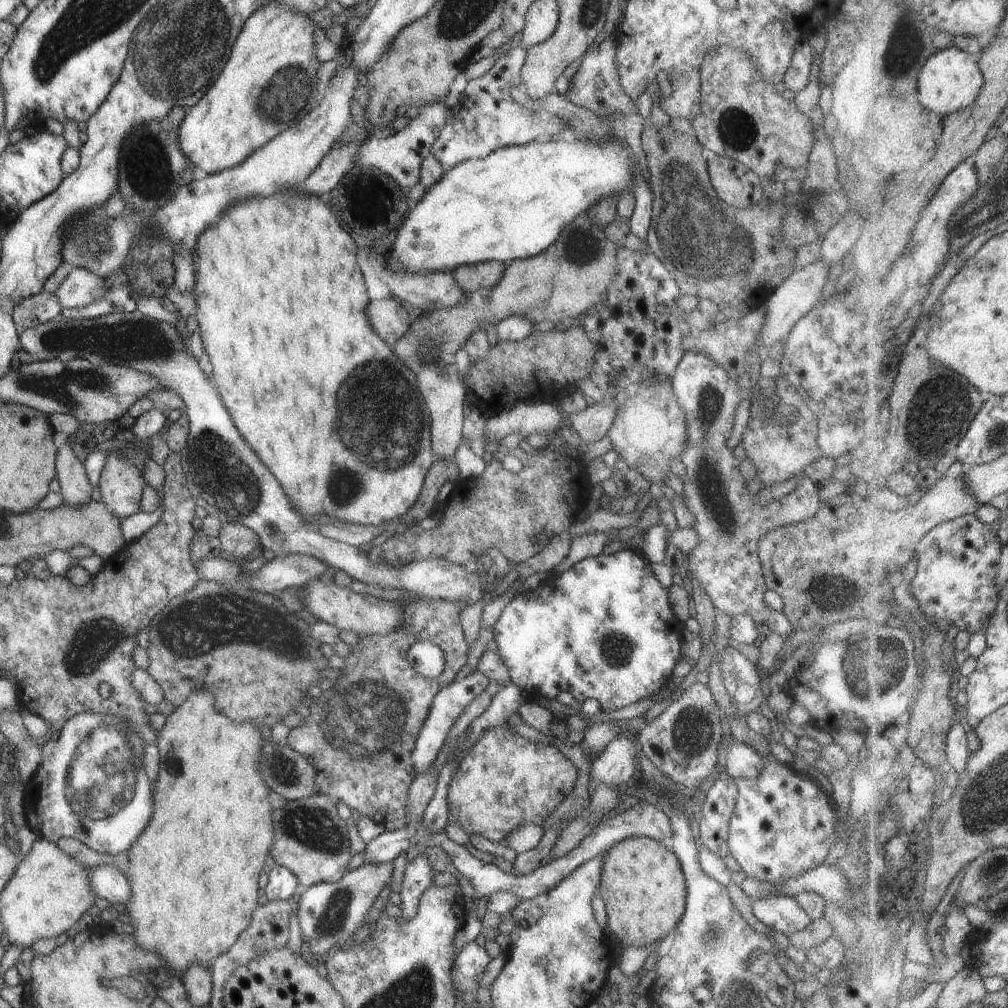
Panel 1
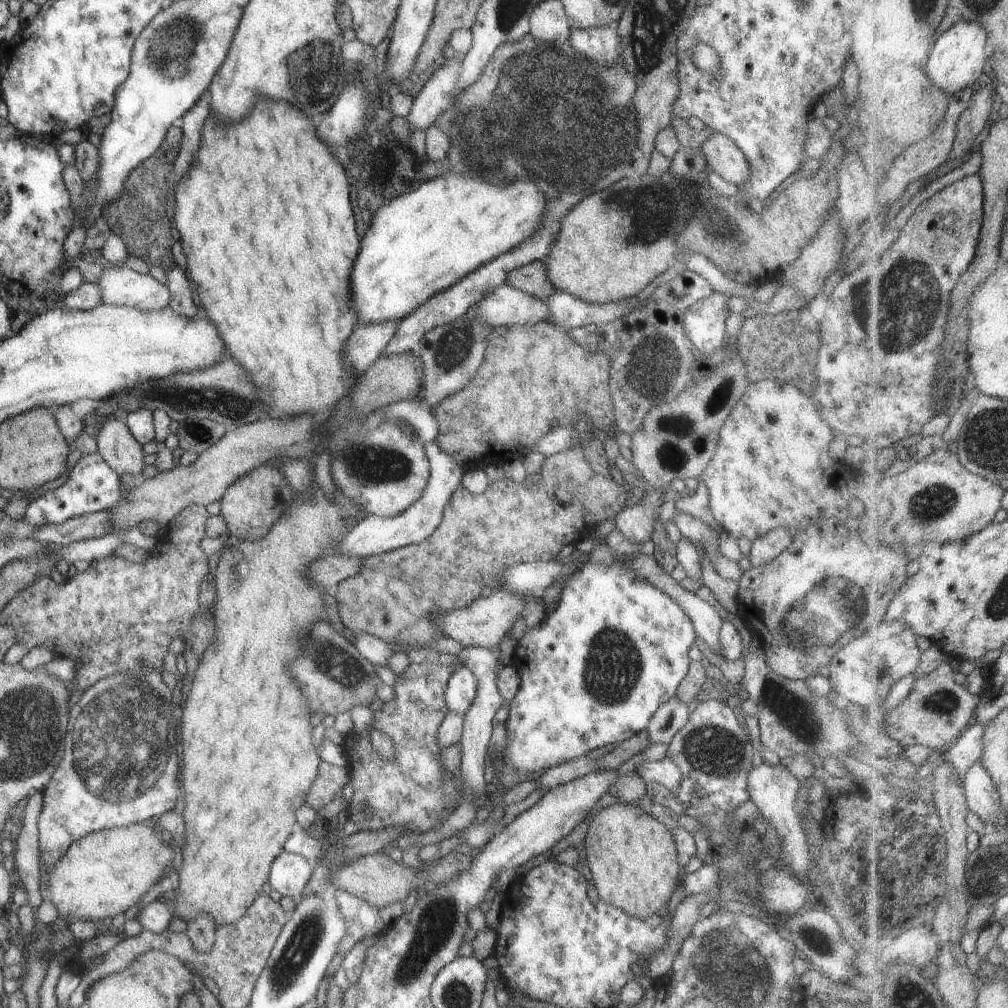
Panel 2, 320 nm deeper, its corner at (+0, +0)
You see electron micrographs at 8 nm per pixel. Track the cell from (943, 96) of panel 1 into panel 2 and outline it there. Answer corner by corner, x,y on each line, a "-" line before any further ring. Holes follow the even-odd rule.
960,18
954,22
934,42
933,50
925,65
928,77
945,94
953,96
966,88
977,88
984,79
987,56
990,55
990,39
988,30
977,21
967,21

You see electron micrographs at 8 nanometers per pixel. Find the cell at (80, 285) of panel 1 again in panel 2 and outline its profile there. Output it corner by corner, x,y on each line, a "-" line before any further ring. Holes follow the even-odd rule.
122,264
105,270
96,280
101,303
127,305
145,311
168,307
167,287
148,274
139,274

